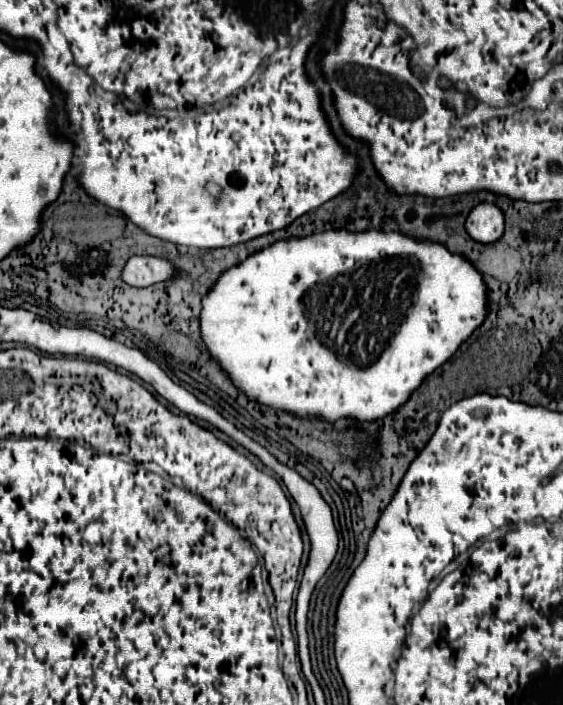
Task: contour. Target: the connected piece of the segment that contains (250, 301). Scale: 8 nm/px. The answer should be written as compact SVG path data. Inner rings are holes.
M341 227L341 229L325 229L319 233L311 233L307 237L277 241L275 245L255 251L245 261L223 271L219 279L209 287L209 291L201 297L199 329L211 359L229 377L229 381L249 397L249 401L257 405L265 405L275 411L287 411L295 419L311 419L311 421L317 419L323 423L351 419L357 423L369 423L397 413L419 389L423 379L429 377L443 363L447 363L453 357L453 353L461 347L461 343L465 343L473 335L473 331L483 325L489 313L487 293L489 293L487 283L483 281L483 275L479 273L479 269L475 269L475 265L461 253L451 253L443 243L437 243L431 239L417 239L399 231L367 229L367 231L355 233ZM361 301L369 301L367 303L369 313L365 311L365 319L361 315Z

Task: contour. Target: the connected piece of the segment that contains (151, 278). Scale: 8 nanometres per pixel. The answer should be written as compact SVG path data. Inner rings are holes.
M131 257L121 269L121 281L133 287L149 287L173 275L173 265L159 257Z

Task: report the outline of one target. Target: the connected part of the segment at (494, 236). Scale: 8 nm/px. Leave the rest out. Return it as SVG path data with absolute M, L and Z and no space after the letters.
M483 201L471 209L465 221L467 233L481 243L493 243L503 235L503 211L489 201Z

